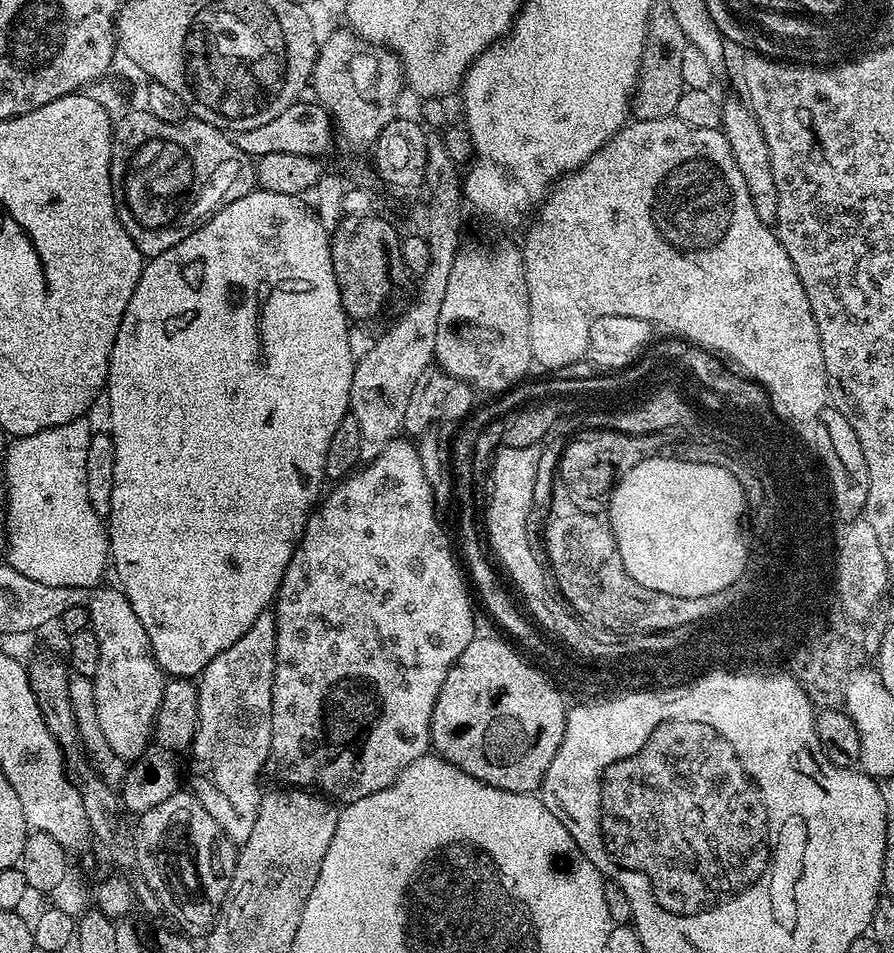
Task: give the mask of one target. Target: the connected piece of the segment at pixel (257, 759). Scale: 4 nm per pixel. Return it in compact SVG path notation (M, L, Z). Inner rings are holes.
M271 611L258 614L258 618L254 618L254 626L250 626L250 630L246 630L246 634L242 634L242 638L238 638L238 642L234 642L234 646L230 646L230 650L222 650L222 654L218 654L218 658L214 658L204 667L204 671L198 677L198 726L196 733L192 739L192 747L190 749L190 757L192 761L189 762L188 768L186 764L186 772L192 775L192 785L190 791L193 796L198 798L198 802L202 802L202 806L206 806L206 814L210 814L210 818L214 818L214 822L218 822L220 829L232 839L232 843L239 846L246 842L246 838L250 838L250 830L254 830L254 822L258 819L258 806L260 805L260 797L262 795L262 787L260 788L260 772L262 776L262 769L265 767L268 751L270 750L270 734L272 733L272 683L274 682L274 666L276 665L276 618Z

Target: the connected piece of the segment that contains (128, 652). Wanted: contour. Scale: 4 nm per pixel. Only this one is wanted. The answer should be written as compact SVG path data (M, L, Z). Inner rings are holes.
M106 586L102 594L96 592L90 629L100 643L100 668L91 681L104 747L120 760L135 762L149 751L158 706L164 697L166 673L154 658L146 626L138 622L134 606L130 606L119 587Z

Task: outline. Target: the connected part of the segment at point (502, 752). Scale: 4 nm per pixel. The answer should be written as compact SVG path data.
M480 634L472 639L466 650L462 650L458 662L454 662L450 674L446 674L446 682L442 682L442 690L436 699L430 722L430 748L458 770L498 790L536 794L546 778L546 770L550 770L548 760L554 760L556 744L560 745L564 716L560 716L560 700L556 692L544 684L545 679L537 672L522 670L520 663L514 662L500 643L495 635L486 640Z

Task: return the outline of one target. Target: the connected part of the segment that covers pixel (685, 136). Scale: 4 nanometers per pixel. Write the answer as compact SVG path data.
M674 114L649 120L633 119L625 124L618 134L614 134L614 138L610 138L610 142L606 142L606 146L595 152L582 167L574 169L567 176L561 176L556 181L554 187L544 197L544 202L531 223L527 225L529 228L524 236L522 251L530 306L530 350L533 361L537 365L541 364L544 368L564 368L567 364L574 363L583 352L589 351L590 326L593 325L594 320L603 315L621 315L644 319L664 330L680 328L676 336L680 337L683 332L688 332L684 338L687 343L695 344L696 347L731 362L736 368L744 364L740 372L746 368L748 373L752 372L748 379L755 380L768 393L768 403L781 421L809 422L817 419L821 410L829 403L830 385L824 369L822 342L818 338L818 326L814 322L814 314L810 310L806 290L794 270L794 262L790 262L790 254L786 254L775 231L765 220L758 218L758 214L754 214L754 202L750 202L750 190L746 190L742 170L738 170L738 162L734 162L730 142L724 137L720 128L698 130L698 126L686 126L686 122L682 122Z

